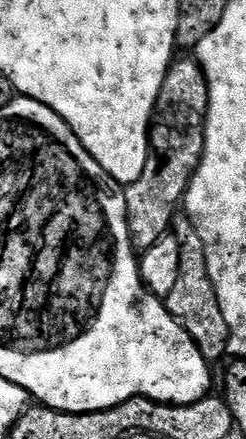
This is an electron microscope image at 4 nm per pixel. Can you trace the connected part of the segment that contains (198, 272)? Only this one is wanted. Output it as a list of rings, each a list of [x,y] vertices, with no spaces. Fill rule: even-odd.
[[[186,215],[176,216],[173,234],[180,247],[180,274],[177,275],[173,291],[165,298],[165,304],[173,320],[195,340],[195,346],[203,358],[208,363],[216,363],[227,353],[229,327],[225,323],[225,315],[221,315],[213,279],[209,279],[209,263],[205,263],[203,238],[197,235],[191,218]]]

